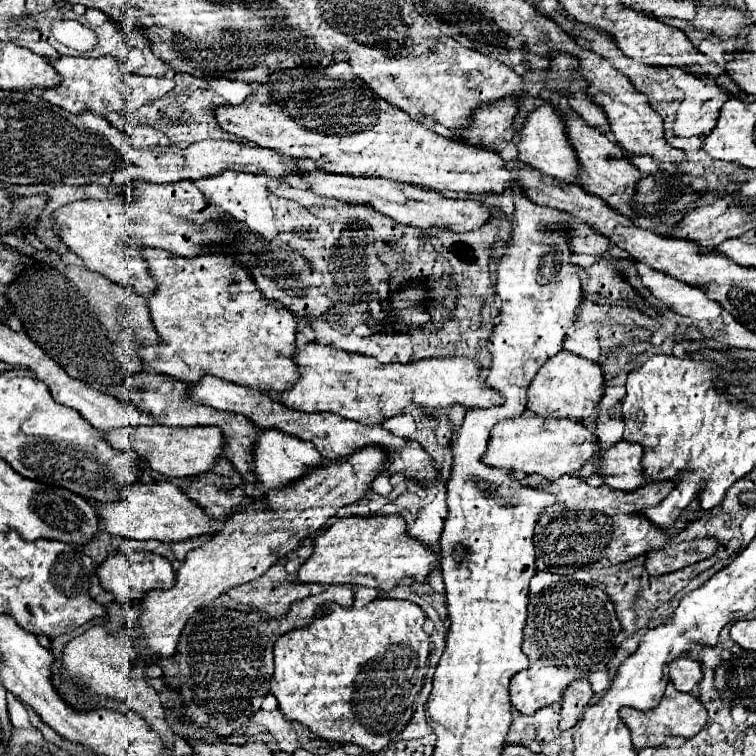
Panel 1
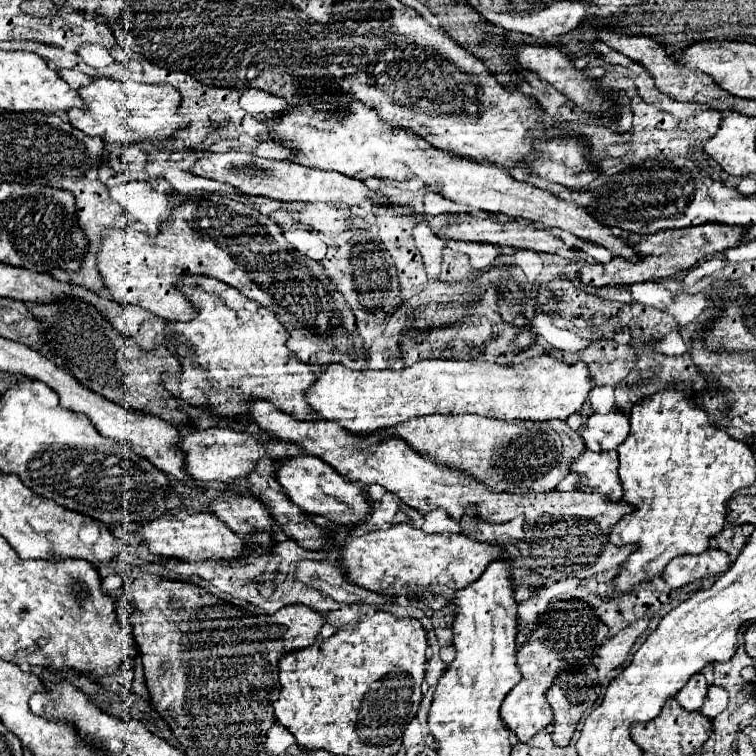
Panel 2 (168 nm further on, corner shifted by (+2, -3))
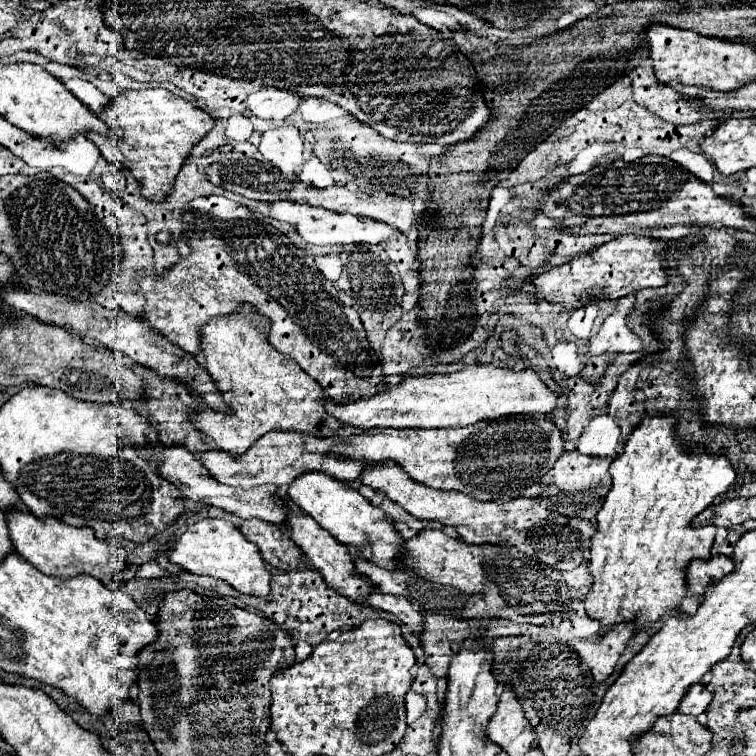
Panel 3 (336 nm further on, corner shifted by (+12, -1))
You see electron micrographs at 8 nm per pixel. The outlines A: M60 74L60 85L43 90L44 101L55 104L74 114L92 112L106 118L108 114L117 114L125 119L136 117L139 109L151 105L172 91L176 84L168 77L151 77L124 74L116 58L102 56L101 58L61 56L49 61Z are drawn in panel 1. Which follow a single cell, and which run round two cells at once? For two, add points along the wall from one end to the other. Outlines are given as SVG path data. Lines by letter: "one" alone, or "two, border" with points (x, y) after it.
A: one

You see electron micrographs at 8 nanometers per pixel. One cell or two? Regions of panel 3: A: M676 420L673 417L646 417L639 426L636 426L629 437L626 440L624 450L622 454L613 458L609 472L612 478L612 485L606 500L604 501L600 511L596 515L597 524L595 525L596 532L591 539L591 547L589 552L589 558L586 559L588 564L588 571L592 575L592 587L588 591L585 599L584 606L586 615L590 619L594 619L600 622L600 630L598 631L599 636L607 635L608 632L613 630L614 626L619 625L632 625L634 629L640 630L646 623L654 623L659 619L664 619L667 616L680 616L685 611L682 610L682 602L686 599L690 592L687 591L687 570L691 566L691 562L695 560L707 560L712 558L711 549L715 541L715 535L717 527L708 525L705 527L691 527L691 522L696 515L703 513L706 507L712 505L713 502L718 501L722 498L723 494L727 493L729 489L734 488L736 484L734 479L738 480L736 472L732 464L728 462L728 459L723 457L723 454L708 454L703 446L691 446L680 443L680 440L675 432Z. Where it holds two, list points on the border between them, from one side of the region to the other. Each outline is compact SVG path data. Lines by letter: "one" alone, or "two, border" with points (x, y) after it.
A: one

